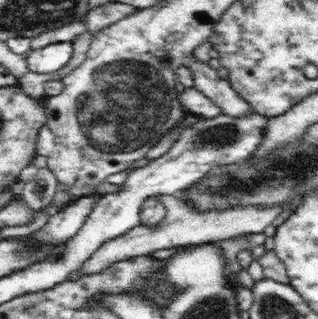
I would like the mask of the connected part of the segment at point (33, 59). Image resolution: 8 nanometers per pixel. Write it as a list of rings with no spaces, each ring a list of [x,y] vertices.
[[[71,42],[53,43],[44,49],[30,51],[27,62],[32,72],[50,75],[67,65],[73,49]]]

